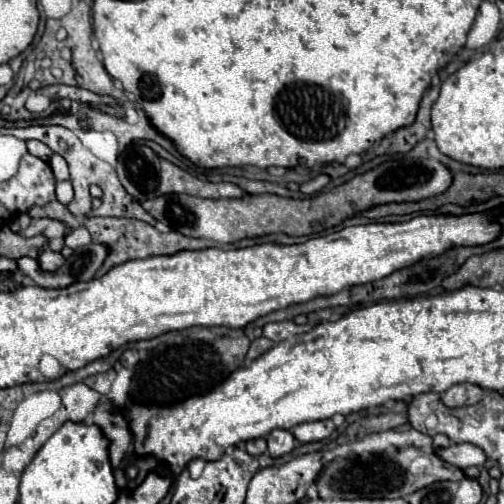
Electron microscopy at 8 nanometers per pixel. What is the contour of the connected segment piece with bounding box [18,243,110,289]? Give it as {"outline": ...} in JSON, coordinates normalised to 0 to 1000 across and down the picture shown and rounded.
{"outline":[[[179,482],[171,490],[147,494],[147,502],[131,514],[131,522],[107,542],[83,538],[75,530],[71,514],[60,514],[60,510],[36,514],[36,530],[52,550],[60,550],[79,569],[127,573],[127,569],[139,569],[147,562],[163,562],[163,558],[187,554],[187,546],[206,526],[214,506],[218,502],[210,502],[210,486]]]}

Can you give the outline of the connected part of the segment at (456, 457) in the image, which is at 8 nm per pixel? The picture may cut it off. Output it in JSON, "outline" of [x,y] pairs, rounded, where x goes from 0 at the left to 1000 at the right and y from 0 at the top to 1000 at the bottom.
{"outline":[[[909,879],[909,883],[893,883],[889,891],[861,891],[861,899],[869,899],[869,907],[877,907],[885,919],[909,931],[925,931],[933,923],[952,927],[964,915],[960,895],[937,879]]]}

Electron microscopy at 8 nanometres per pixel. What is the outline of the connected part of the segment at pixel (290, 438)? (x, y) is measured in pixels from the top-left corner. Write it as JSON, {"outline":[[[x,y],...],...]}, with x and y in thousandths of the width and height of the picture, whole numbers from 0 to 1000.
{"outline":[[[544,851],[528,863],[536,907],[560,907],[583,891],[583,863],[567,851]]]}

